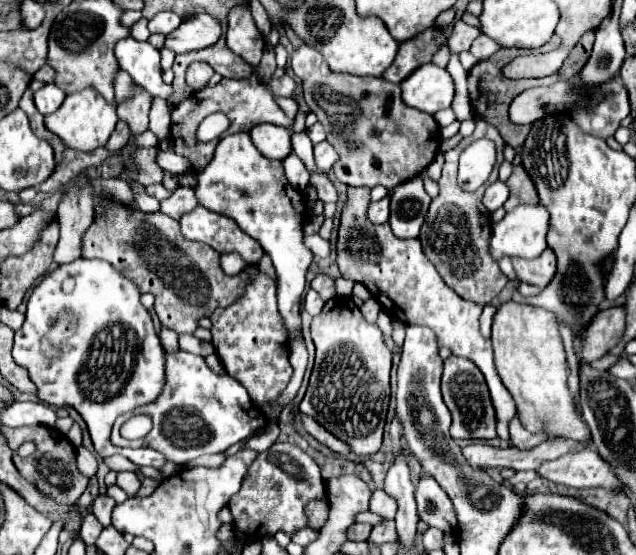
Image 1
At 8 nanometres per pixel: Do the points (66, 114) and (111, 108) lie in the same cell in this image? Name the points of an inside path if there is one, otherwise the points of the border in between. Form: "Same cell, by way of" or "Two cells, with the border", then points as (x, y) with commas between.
Same cell, by way of (105, 118)

